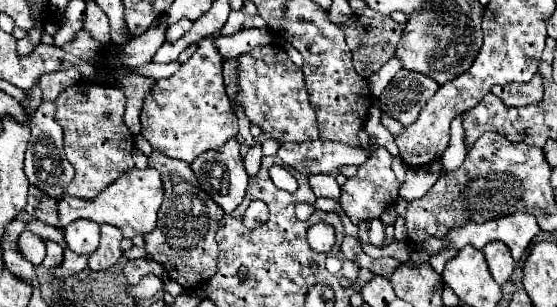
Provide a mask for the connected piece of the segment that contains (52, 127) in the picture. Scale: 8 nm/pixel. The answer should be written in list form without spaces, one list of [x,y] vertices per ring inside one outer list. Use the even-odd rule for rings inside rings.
[[[42,103],[36,113],[32,115],[32,137],[28,141],[26,149],[26,161],[24,161],[24,171],[30,179],[30,185],[42,189],[46,195],[60,199],[64,195],[64,187],[74,179],[74,167],[66,159],[64,147],[62,147],[62,129],[52,117],[54,113],[54,103]]]

